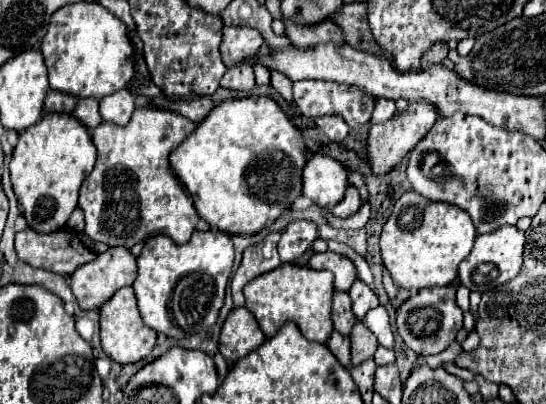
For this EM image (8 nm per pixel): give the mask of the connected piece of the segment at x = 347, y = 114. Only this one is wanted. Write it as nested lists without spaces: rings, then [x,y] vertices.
[[[298,80],[294,82],[294,100],[298,110],[302,112],[302,116],[306,118],[320,118],[326,114],[338,114],[344,118],[344,122],[350,128],[362,126],[370,120],[376,98],[356,86],[350,84],[338,84],[338,82],[326,82],[326,80]]]

